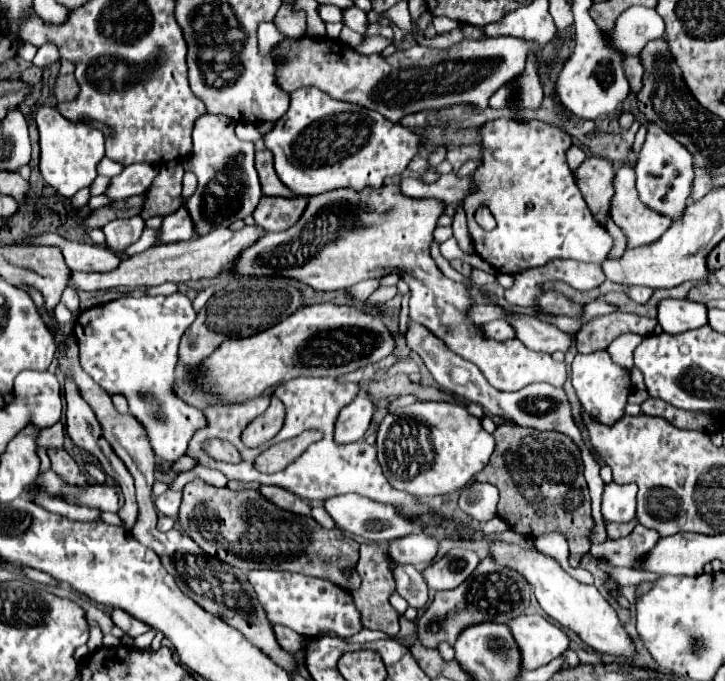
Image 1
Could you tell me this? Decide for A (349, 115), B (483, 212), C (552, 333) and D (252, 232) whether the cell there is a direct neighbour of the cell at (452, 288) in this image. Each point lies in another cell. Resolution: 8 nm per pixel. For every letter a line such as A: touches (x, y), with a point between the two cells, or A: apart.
A: touches (349, 188)
B: apart
C: touches (531, 348)
D: touches (245, 248)

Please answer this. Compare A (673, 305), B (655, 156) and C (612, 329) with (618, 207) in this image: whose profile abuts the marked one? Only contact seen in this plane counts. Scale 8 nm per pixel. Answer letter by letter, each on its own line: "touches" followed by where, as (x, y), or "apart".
A: apart
B: touches (652, 208)
C: apart

